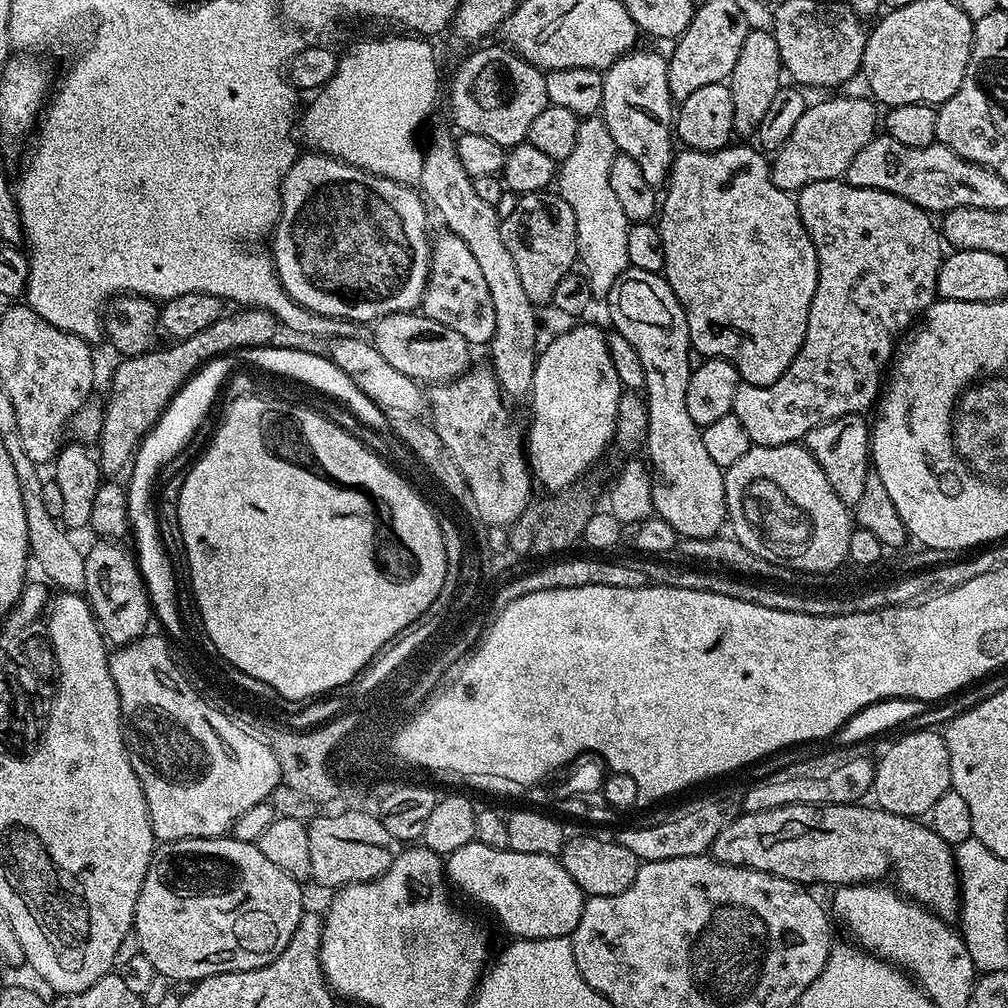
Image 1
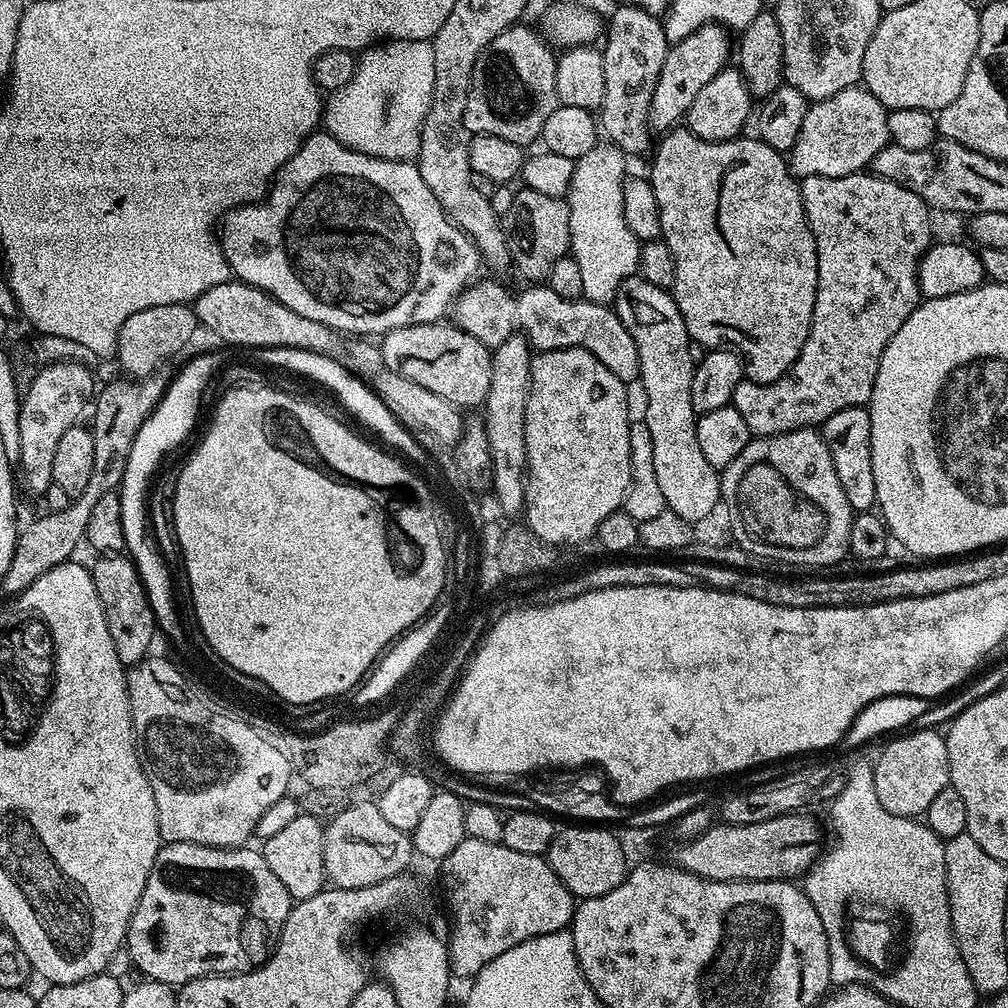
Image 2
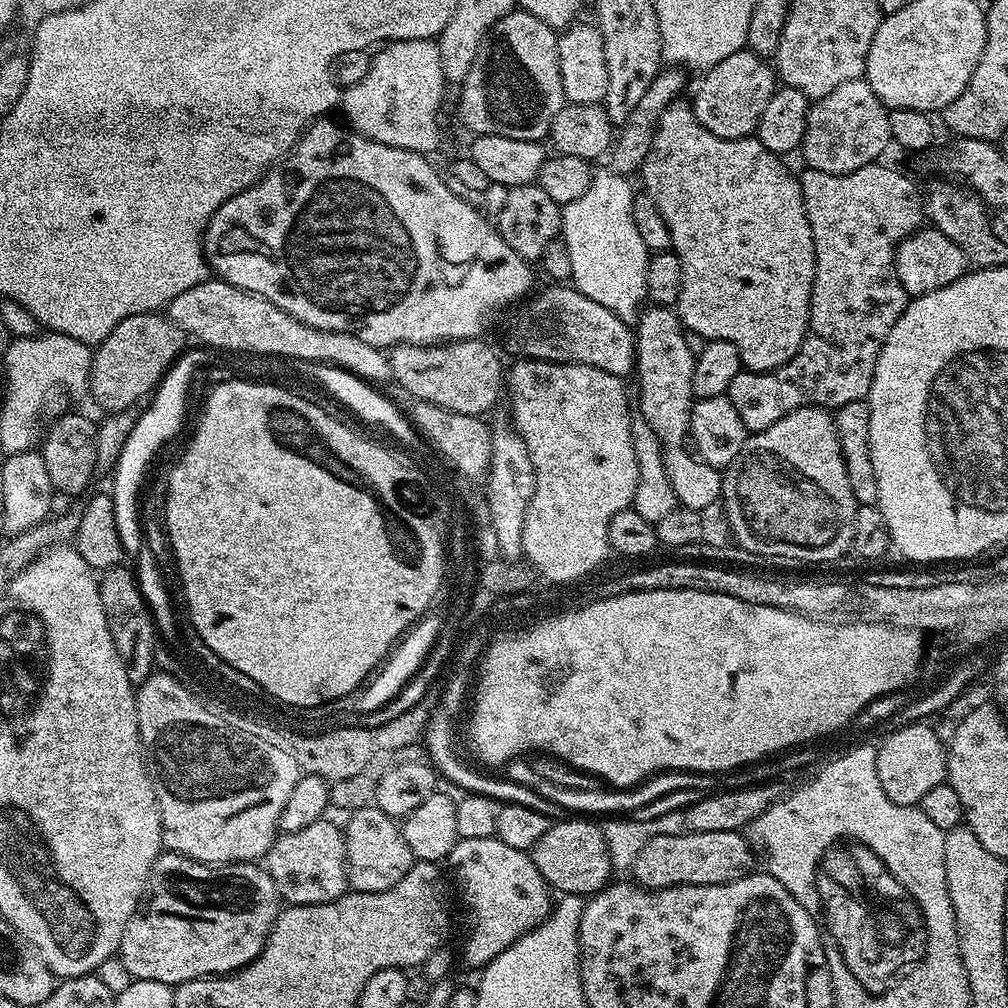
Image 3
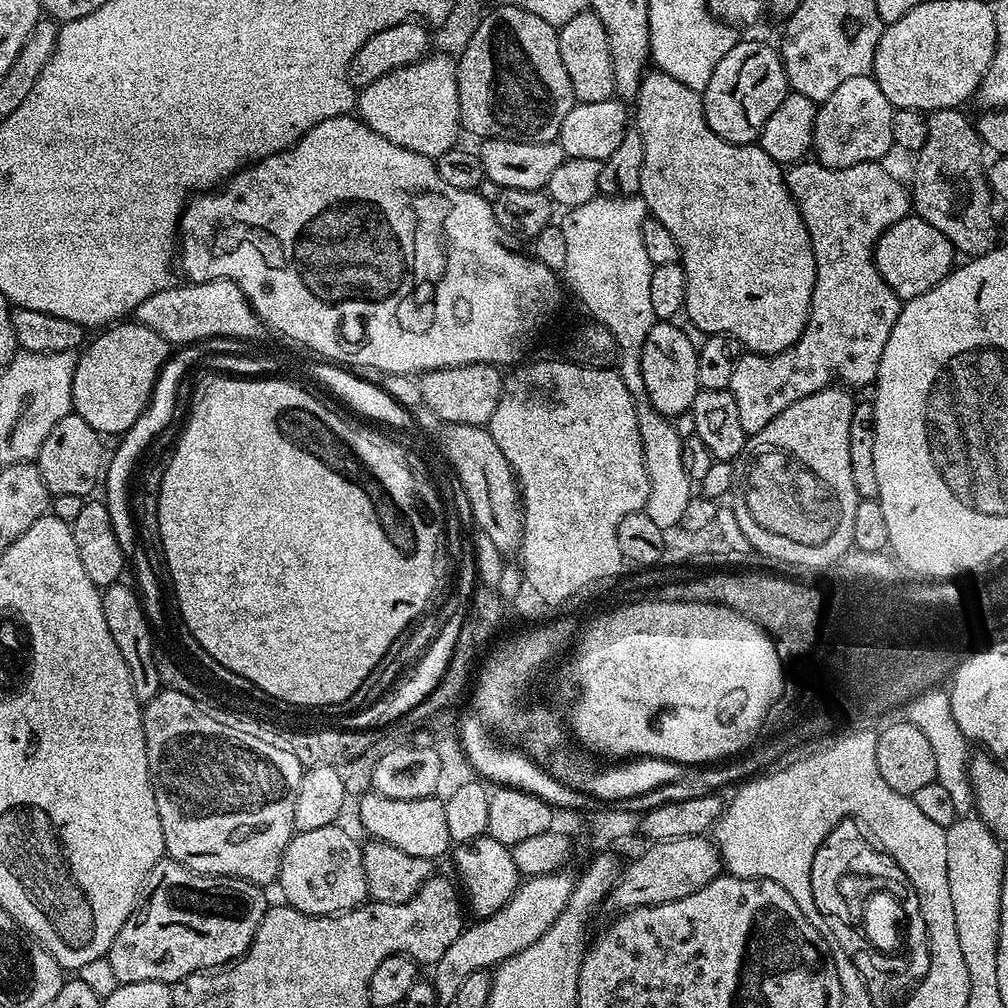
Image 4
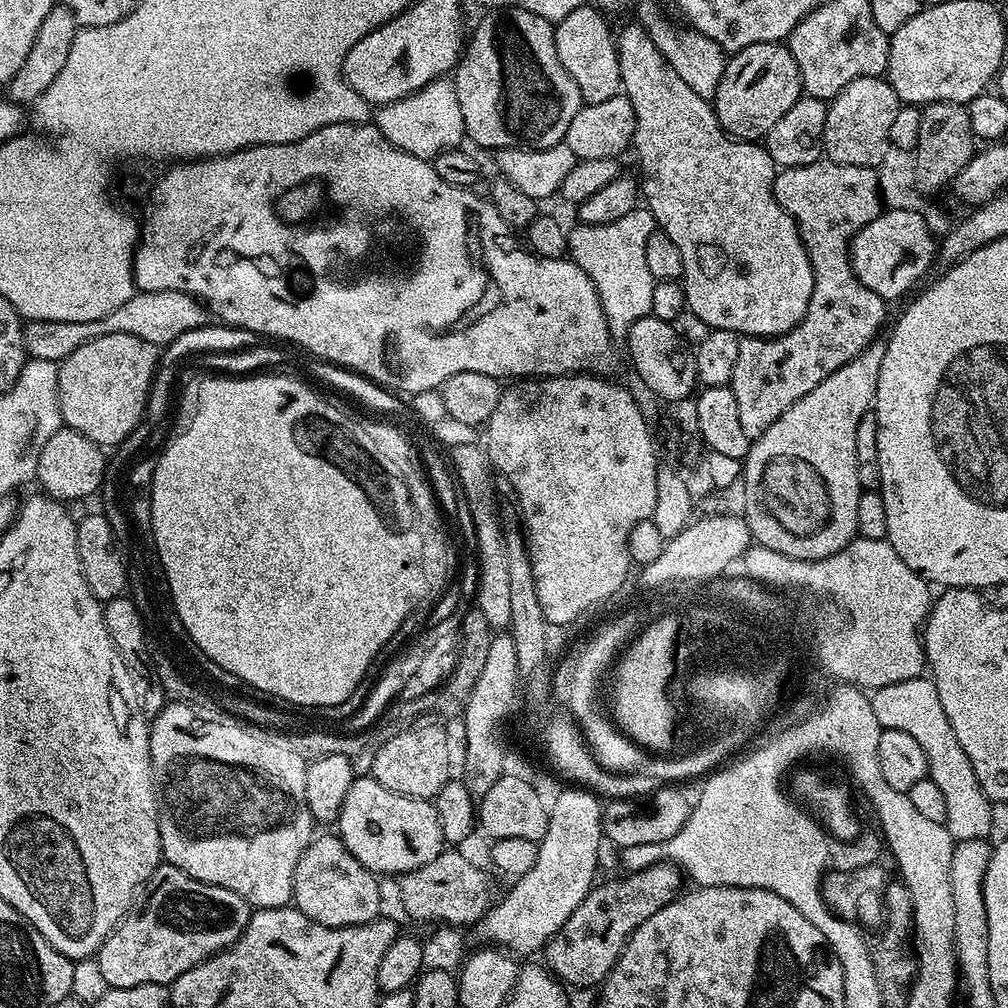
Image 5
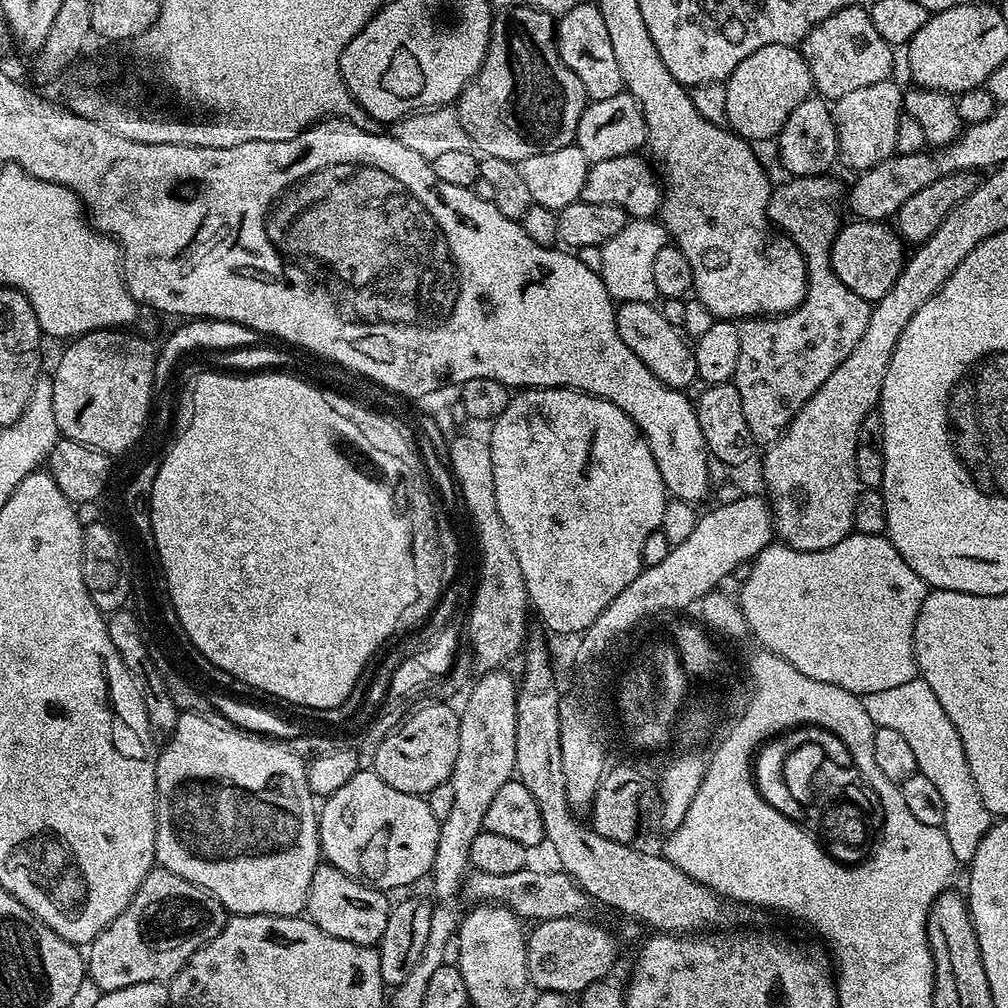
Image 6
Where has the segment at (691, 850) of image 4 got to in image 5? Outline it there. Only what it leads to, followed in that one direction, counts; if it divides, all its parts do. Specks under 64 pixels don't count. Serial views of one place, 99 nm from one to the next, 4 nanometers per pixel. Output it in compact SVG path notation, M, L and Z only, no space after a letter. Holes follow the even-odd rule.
M662 859L637 872L624 874L621 880L597 883L582 898L578 910L566 918L566 926L548 941L542 952L543 963L561 984L595 989L604 983L632 931L642 926L650 914L658 914L662 906L676 899L681 891L680 880L682 873L675 863Z

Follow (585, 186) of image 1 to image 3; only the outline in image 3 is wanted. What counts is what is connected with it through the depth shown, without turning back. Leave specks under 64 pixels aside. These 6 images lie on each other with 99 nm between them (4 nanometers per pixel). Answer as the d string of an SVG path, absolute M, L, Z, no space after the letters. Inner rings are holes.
M606 168L606 170L600 172L597 171L591 180L591 184L585 194L582 194L580 198L576 198L574 202L568 203L563 207L563 226L561 228L562 238L567 244L567 249L570 252L571 272L573 285L588 298L594 300L594 302L601 303L606 309L613 310L614 314L622 318L623 321L633 323L637 317L639 317L642 308L641 305L645 303L648 291L646 290L646 266L648 265L648 257L650 255L648 248L645 246L645 242L639 237L638 228L634 223L633 218L633 198L636 195L635 189L632 189L632 184L629 181L629 177L626 177L623 173L618 173L614 170Z

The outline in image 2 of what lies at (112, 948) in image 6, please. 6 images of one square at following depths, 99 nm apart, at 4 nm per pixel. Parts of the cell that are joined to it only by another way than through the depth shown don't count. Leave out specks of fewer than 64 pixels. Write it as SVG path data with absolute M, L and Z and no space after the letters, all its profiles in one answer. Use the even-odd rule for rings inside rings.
M190 842L164 844L158 850L158 858L154 858L150 878L146 878L142 898L138 898L138 906L130 918L126 947L132 967L141 972L141 977L173 986L188 984L199 976L249 972L268 959L280 939L286 918L292 913L293 903L286 886L266 866L263 851L255 852L252 846L211 848Z

